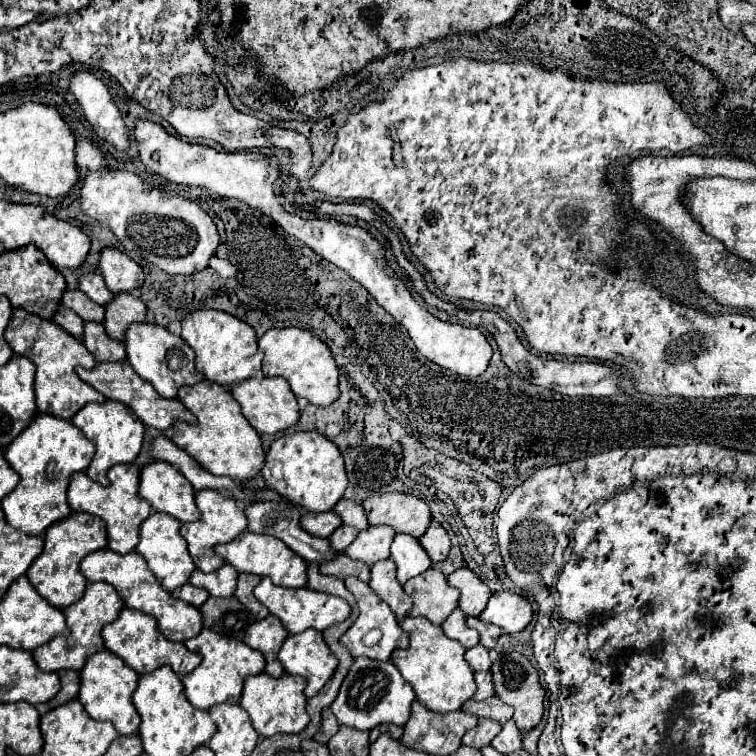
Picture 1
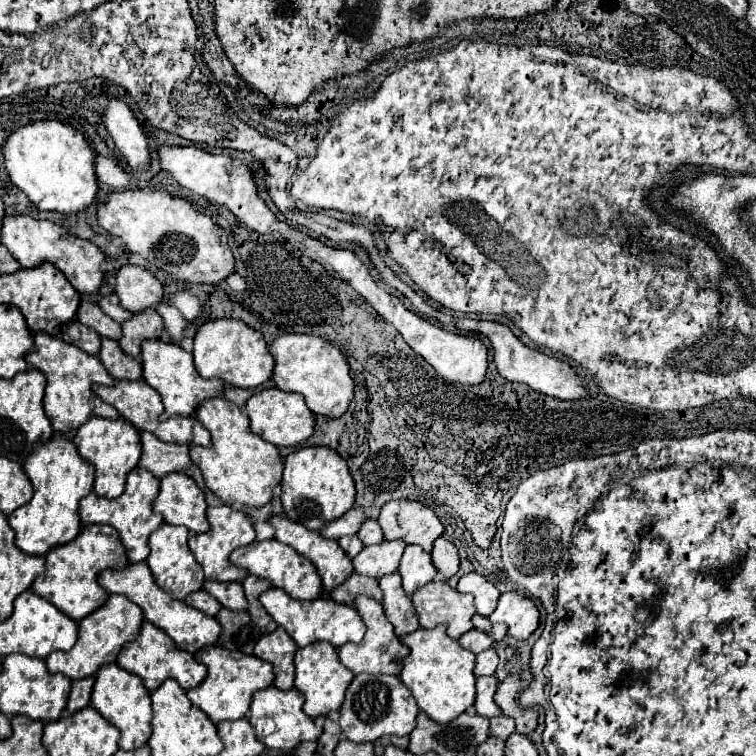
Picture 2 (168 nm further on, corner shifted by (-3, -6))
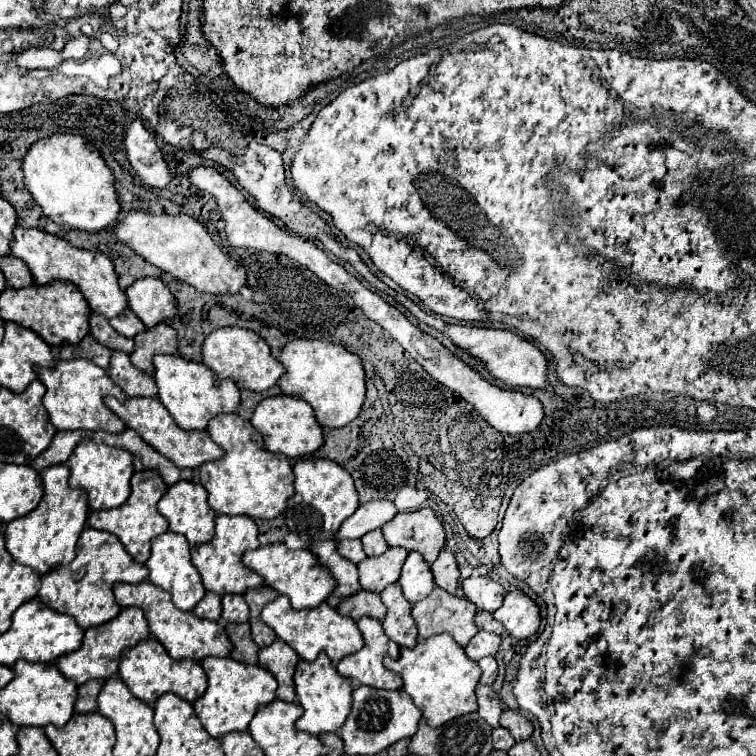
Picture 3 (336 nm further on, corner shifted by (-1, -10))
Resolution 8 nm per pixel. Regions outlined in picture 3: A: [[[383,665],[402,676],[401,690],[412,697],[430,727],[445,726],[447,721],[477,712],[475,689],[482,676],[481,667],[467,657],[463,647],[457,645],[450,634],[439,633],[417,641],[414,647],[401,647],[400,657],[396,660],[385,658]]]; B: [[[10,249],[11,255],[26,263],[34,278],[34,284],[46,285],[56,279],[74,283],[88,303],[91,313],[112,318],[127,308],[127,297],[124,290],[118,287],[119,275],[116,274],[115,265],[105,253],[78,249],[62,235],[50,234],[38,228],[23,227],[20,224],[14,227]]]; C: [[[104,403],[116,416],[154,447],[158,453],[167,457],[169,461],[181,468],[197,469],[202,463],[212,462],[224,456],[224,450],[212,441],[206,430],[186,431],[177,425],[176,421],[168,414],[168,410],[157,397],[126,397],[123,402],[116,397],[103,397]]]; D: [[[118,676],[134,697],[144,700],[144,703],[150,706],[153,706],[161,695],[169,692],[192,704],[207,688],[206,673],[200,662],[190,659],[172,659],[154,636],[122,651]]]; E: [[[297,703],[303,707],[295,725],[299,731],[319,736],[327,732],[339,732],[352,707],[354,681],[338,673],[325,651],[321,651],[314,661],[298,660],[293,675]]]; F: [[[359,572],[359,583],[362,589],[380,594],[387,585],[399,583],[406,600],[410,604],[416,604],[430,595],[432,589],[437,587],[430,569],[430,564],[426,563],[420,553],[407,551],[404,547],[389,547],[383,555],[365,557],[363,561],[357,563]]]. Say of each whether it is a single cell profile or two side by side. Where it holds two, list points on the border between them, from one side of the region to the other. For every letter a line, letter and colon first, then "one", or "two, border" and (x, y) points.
A: one
B: one
C: one
D: one
E: one
F: two, border (408, 551), (401, 566), (397, 582)

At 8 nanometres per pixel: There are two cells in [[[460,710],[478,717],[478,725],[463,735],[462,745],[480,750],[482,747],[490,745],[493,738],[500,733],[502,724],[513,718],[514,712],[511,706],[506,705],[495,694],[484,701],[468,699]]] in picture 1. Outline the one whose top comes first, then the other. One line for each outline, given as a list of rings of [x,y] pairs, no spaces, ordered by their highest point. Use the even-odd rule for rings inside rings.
[[[495,694],[489,697],[489,699],[484,699],[484,701],[468,699],[468,701],[463,703],[460,710],[465,713],[472,713],[472,715],[478,717],[478,720],[490,718],[502,724],[512,719],[514,712],[511,706],[506,705],[506,703]]]
[[[486,718],[478,720],[478,725],[474,729],[469,729],[462,737],[462,745],[482,749],[490,745],[493,738],[500,733],[502,723],[494,719]]]

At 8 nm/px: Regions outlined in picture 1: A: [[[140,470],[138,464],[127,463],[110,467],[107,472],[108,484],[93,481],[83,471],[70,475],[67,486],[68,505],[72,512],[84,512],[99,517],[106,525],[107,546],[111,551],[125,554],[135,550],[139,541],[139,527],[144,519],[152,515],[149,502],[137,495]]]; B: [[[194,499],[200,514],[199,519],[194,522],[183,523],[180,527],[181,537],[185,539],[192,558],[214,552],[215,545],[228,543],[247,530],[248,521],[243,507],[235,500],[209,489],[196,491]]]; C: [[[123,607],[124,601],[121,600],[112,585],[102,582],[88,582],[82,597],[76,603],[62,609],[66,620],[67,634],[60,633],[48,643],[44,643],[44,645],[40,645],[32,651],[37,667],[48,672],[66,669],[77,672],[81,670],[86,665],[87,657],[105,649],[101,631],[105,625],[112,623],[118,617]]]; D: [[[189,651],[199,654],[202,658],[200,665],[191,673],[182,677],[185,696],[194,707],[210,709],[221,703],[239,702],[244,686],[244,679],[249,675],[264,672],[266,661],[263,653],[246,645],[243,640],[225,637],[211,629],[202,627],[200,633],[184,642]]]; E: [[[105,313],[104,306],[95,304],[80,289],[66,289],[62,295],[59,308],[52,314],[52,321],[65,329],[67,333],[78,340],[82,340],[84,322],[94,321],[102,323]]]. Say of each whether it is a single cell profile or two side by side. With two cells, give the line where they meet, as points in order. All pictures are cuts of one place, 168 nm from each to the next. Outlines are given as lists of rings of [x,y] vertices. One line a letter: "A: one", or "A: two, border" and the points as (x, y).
A: one
B: one
C: one
D: one
E: two, border (61, 304), (70, 308), (84, 321)

